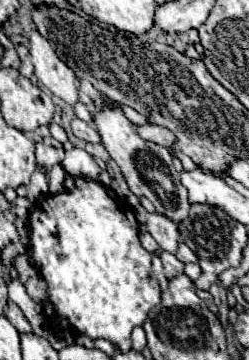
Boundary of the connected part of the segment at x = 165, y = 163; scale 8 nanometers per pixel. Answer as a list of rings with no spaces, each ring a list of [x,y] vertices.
[[[104,106],[102,112],[94,114],[94,126],[102,138],[102,144],[110,152],[112,160],[120,166],[130,190],[136,196],[146,196],[156,206],[158,214],[170,218],[176,224],[182,222],[188,216],[190,202],[188,202],[186,188],[180,184],[180,174],[174,170],[170,150],[164,146],[142,140],[136,134],[134,124],[118,108]]]

